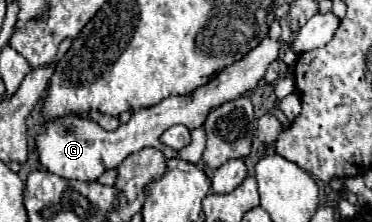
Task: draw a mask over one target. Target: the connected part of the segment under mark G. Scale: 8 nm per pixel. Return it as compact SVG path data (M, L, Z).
M267 36L265 40L261 40L261 44L257 48L253 48L253 52L245 54L239 62L233 62L231 66L221 70L215 78L211 78L205 86L197 88L191 96L169 96L151 108L135 110L131 114L131 120L127 124L121 124L113 132L103 130L91 118L85 118L79 114L51 118L45 122L43 132L39 132L35 136L35 150L37 150L39 162L45 170L49 170L65 180L95 182L105 170L117 168L129 154L139 152L145 146L153 146L153 148L161 150L167 159L176 158L177 151L163 146L159 142L159 136L173 124L183 124L189 130L193 130L205 122L205 116L213 108L217 108L229 100L235 100L249 90L255 90L257 82L265 76L267 66L279 58L279 50L281 50L281 44Z

